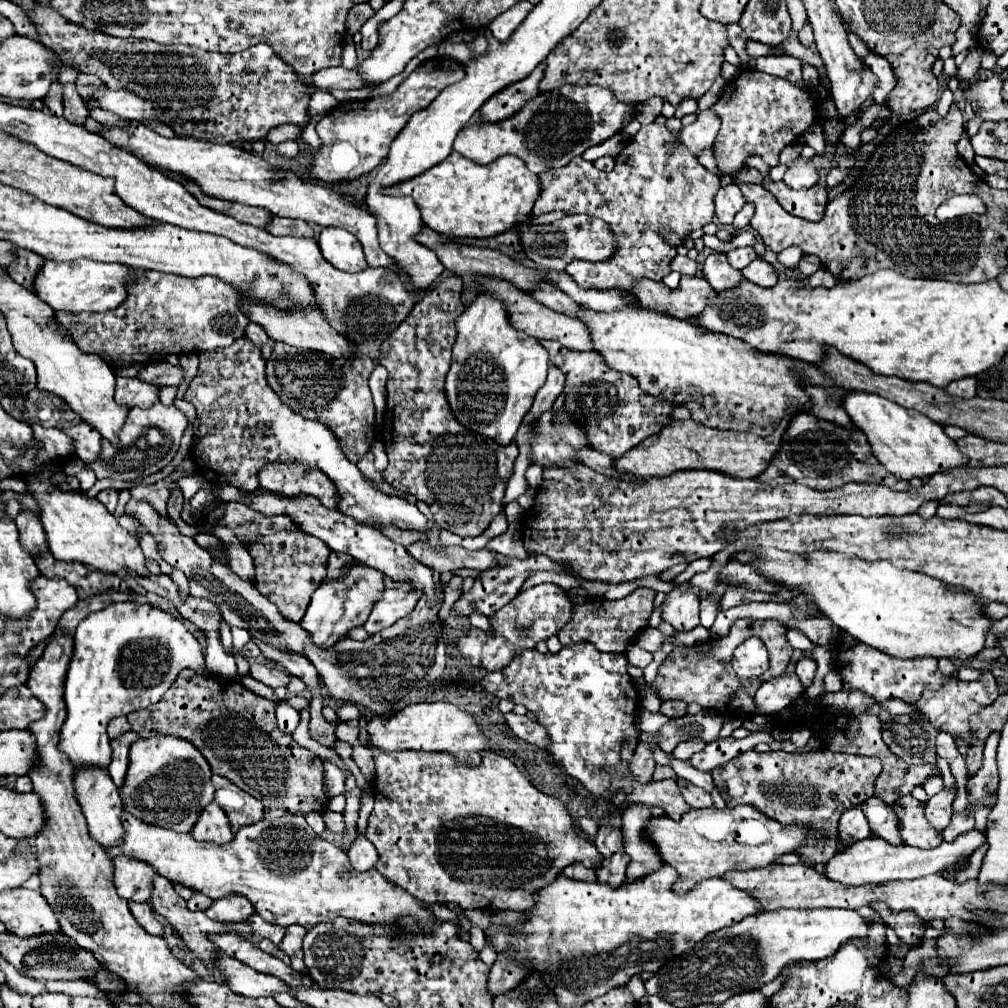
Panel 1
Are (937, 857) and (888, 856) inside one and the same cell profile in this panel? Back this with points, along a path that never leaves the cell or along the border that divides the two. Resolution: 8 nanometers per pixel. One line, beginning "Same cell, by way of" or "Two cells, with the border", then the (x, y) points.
Same cell, by way of (912, 855)

